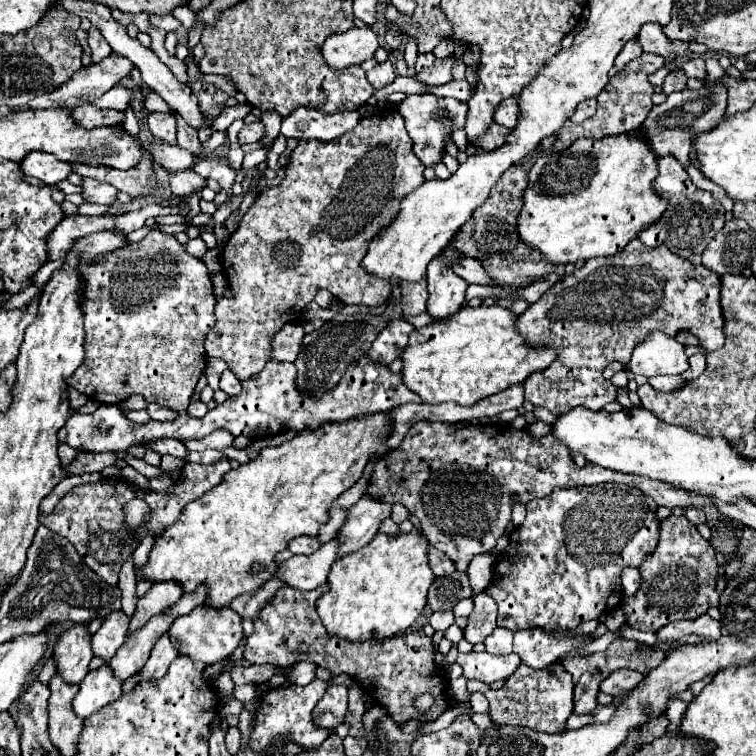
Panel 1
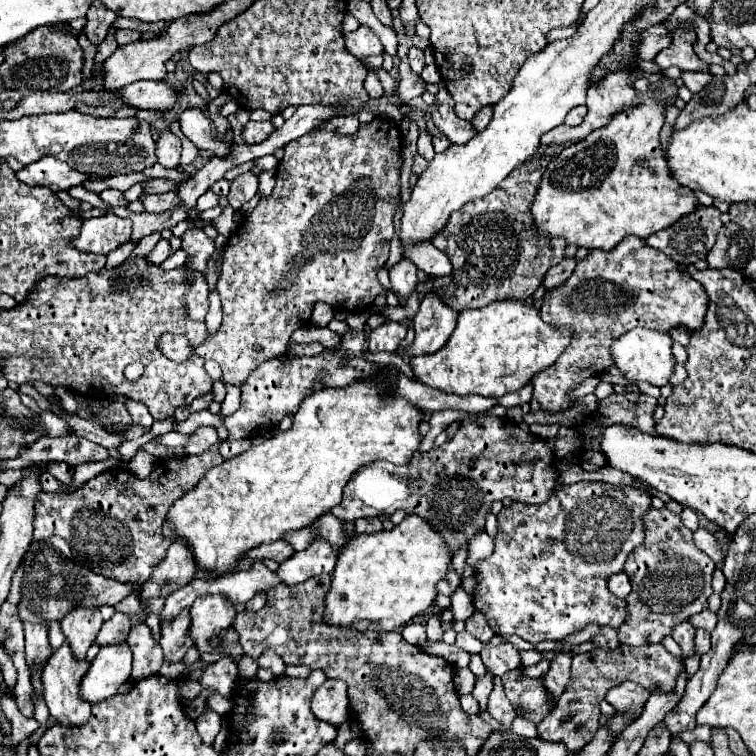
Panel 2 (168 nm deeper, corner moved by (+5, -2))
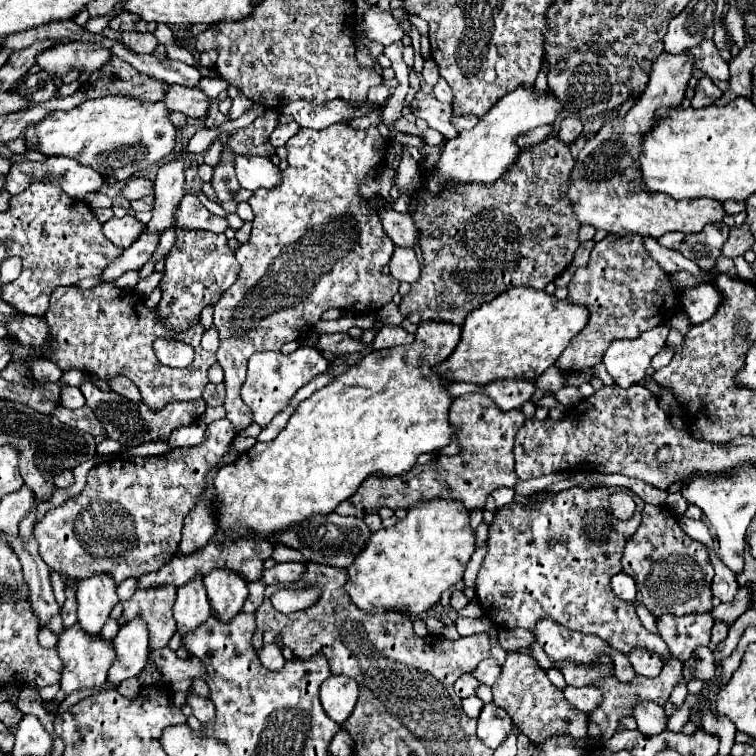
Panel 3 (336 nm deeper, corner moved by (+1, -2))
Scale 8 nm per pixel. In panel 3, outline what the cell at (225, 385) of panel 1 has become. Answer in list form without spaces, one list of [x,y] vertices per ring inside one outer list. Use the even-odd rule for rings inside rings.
[[[226,418],[216,420],[208,426],[206,438],[200,446],[174,448],[166,456],[148,456],[146,464],[138,466],[130,460],[108,460],[104,464],[94,466],[86,476],[84,490],[68,500],[64,506],[50,508],[42,522],[34,528],[34,538],[40,544],[40,556],[50,566],[50,570],[60,572],[70,578],[88,578],[92,574],[108,572],[114,576],[116,584],[130,576],[142,576],[154,570],[160,570],[164,562],[174,558],[178,552],[176,546],[180,542],[180,530],[186,514],[192,510],[198,494],[204,488],[204,476],[210,472],[218,458],[226,454],[226,446],[234,438],[234,426]]]

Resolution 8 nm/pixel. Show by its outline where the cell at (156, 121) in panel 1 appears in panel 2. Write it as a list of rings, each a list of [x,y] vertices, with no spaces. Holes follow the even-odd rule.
[[[160,130],[156,140],[156,156],[164,168],[176,168],[180,164],[180,138],[170,130]]]

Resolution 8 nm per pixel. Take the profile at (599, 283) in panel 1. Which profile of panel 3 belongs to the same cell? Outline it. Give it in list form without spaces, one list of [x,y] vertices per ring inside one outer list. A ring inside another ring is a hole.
[[[608,234],[594,246],[588,264],[574,272],[568,288],[568,300],[590,310],[588,324],[571,340],[555,363],[568,374],[586,369],[577,366],[600,364],[610,342],[618,338],[636,338],[658,324],[668,324],[678,310],[688,314],[690,324],[700,324],[710,320],[722,304],[722,294],[714,284],[700,284],[684,290],[674,288],[668,274],[646,254],[640,234]]]

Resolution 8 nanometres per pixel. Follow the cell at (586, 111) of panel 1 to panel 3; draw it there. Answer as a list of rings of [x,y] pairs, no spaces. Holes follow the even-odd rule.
[[[570,116],[570,118],[564,118],[562,120],[560,130],[556,132],[556,136],[558,136],[560,142],[564,142],[566,146],[570,146],[580,136],[580,132],[582,132],[582,122],[578,118],[572,118]]]

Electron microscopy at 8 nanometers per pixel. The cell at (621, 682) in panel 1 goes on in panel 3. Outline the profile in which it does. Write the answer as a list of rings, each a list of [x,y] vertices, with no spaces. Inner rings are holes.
[[[640,702],[634,708],[634,718],[636,718],[638,730],[646,736],[662,734],[666,730],[666,724],[668,724],[664,708],[654,704],[654,702]]]

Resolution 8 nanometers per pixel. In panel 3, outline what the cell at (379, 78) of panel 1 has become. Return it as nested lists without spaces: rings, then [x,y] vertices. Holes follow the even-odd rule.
[[[384,84],[374,86],[374,88],[368,90],[368,102],[372,106],[384,106],[384,102],[388,100],[388,96],[390,96],[390,90]]]

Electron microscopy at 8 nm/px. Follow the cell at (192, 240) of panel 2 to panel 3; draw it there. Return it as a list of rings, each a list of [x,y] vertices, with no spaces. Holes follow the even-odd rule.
[[[176,228],[176,242],[166,256],[162,280],[158,284],[158,288],[162,290],[162,300],[158,304],[156,316],[174,332],[188,330],[194,322],[198,322],[200,312],[206,306],[216,304],[226,288],[236,282],[238,272],[240,264],[236,262],[234,250],[228,246],[228,238],[224,234]],[[172,268],[176,272],[172,272]]]

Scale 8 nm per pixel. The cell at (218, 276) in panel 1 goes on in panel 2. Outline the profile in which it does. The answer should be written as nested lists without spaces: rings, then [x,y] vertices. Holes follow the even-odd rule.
[[[210,290],[208,300],[210,300],[210,310],[208,310],[208,316],[206,316],[206,324],[210,328],[210,334],[214,334],[220,328],[220,322],[222,322],[222,308],[220,308],[218,290]]]

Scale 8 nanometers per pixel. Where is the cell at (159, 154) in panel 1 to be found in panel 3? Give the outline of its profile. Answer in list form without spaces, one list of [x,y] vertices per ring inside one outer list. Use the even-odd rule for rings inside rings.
[[[104,96],[104,98],[98,98],[98,100],[86,100],[82,106],[76,106],[76,108],[66,110],[66,112],[64,112],[64,110],[54,110],[54,112],[50,112],[42,122],[38,122],[38,124],[26,128],[26,136],[28,136],[28,142],[26,142],[26,144],[38,146],[38,150],[40,150],[42,154],[46,154],[46,156],[68,156],[68,158],[74,158],[74,160],[78,160],[78,162],[82,162],[82,164],[86,164],[86,166],[92,166],[94,170],[98,170],[98,174],[102,174],[102,176],[106,176],[106,178],[108,178],[108,176],[114,176],[114,178],[118,178],[118,180],[128,180],[128,178],[134,178],[134,176],[148,176],[146,172],[150,170],[152,164],[158,162],[156,158],[163,158],[174,150],[176,126],[170,122],[168,116],[170,116],[170,110],[166,108],[164,102],[142,102],[142,100],[138,100],[138,98],[126,98],[126,96]]]

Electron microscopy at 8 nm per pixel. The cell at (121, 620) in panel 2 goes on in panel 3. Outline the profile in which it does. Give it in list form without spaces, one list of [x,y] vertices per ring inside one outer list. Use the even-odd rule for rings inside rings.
[[[174,584],[136,590],[130,600],[122,602],[126,620],[142,616],[148,622],[152,650],[166,648],[168,640],[176,632],[176,622],[172,618],[174,602],[176,602],[176,586]]]

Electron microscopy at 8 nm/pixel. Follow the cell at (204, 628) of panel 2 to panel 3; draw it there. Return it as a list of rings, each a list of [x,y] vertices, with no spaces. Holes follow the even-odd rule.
[[[214,568],[204,576],[204,586],[220,622],[230,622],[238,612],[242,612],[248,598],[246,580],[242,574],[228,568]]]

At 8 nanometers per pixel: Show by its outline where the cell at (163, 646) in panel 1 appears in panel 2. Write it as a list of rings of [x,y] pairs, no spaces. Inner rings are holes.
[[[182,614],[182,618],[176,618],[174,622],[168,622],[162,626],[162,638],[160,646],[164,650],[164,660],[174,664],[180,662],[186,654],[186,650],[192,646],[190,638],[186,638],[186,626],[190,626],[190,614]]]

